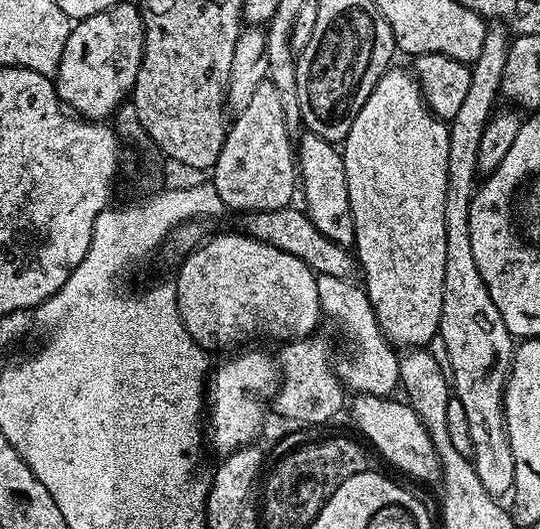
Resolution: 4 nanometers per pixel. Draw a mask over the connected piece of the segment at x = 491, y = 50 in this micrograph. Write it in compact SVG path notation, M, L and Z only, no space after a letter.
M499 24L488 26L486 40L482 40L482 52L478 60L471 63L470 89L458 112L454 112L448 122L450 156L444 201L446 272L438 331L439 341L444 341L444 350L448 353L446 366L450 371L451 389L454 396L462 400L462 408L466 408L474 472L478 472L478 480L482 480L486 492L498 500L503 499L503 494L504 497L511 495L514 484L514 452L510 452L504 415L504 390L508 386L508 373L512 371L514 339L502 320L502 312L498 312L494 300L490 300L478 264L474 264L474 248L470 248L470 204L478 189L478 144L482 144L482 132L497 109L496 98L501 97L500 85L506 72L509 45L510 34L505 27Z

